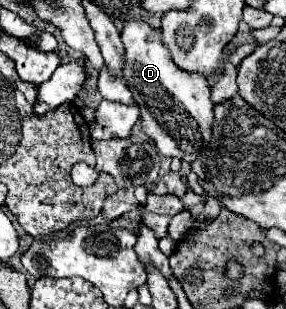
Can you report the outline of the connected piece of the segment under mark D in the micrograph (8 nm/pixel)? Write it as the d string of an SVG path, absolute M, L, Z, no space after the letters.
M127 20L121 30L125 46L123 80L141 108L143 132L155 142L161 156L193 160L211 142L213 100L205 76L191 74L175 66L171 52L161 42L161 34L141 20Z

